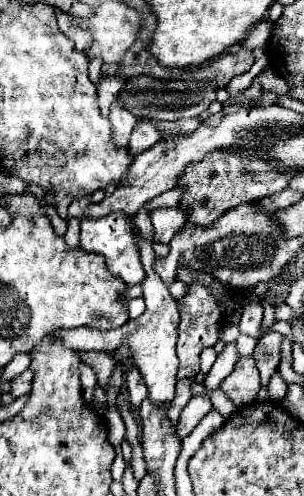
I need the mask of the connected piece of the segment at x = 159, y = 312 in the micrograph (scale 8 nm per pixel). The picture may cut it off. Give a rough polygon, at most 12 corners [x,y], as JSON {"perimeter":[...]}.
{"perimeter":[[151,268],[147,310],[117,330],[59,330],[65,348],[127,344],[163,406],[175,398],[179,308]]}

